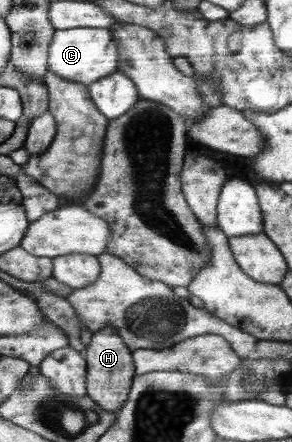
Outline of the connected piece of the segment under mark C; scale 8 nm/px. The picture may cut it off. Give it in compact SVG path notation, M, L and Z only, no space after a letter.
M107 28L57 30L49 48L49 71L84 85L93 84L96 80L117 71L119 62L118 42Z

